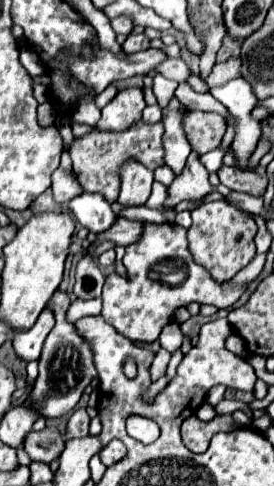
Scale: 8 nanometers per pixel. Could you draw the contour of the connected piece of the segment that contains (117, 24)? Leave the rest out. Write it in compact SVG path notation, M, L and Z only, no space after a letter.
M116 17L116 19L112 19L110 21L112 29L120 35L126 35L126 33L130 33L132 31L132 21L128 19L128 17Z

